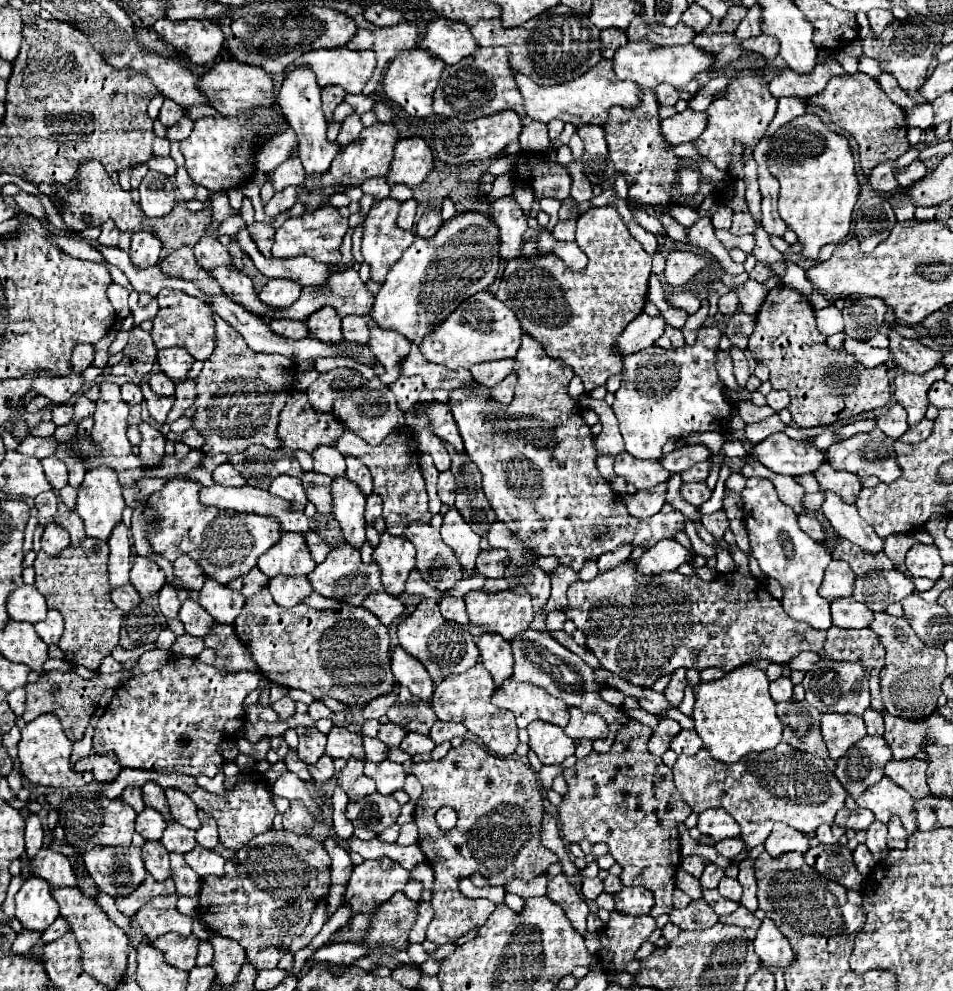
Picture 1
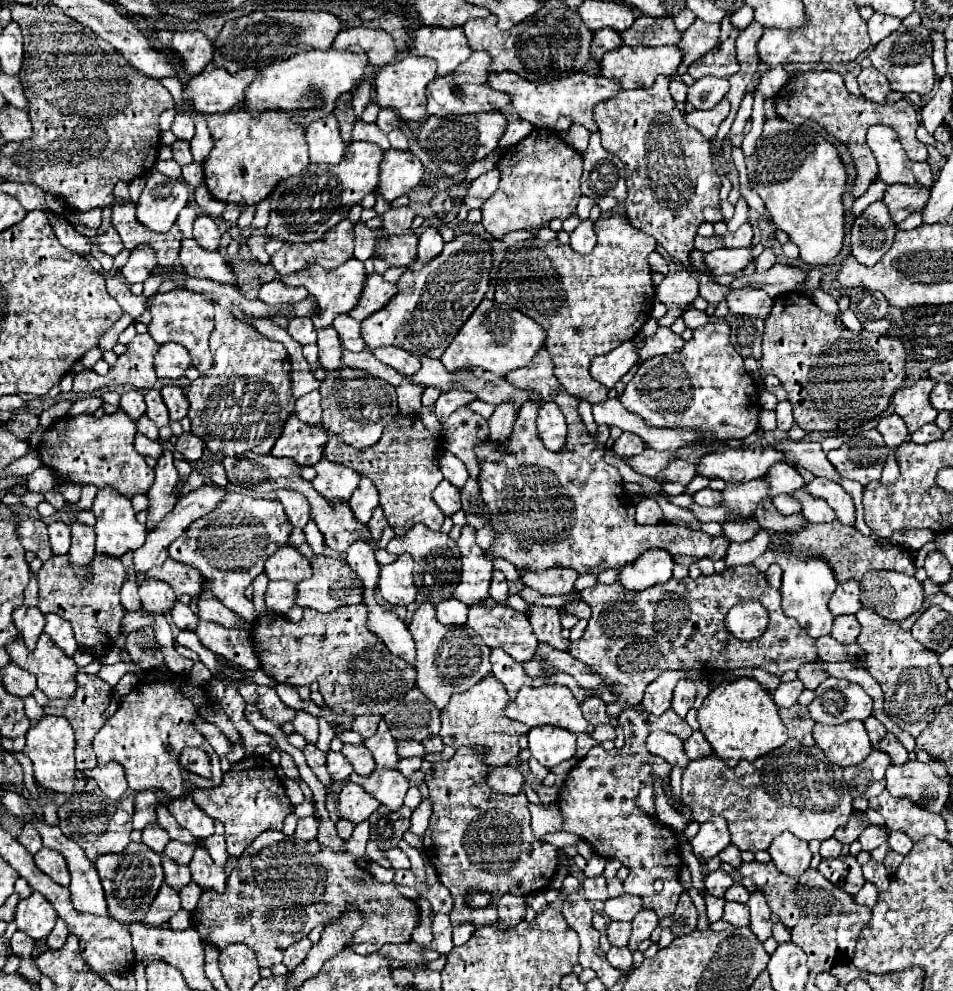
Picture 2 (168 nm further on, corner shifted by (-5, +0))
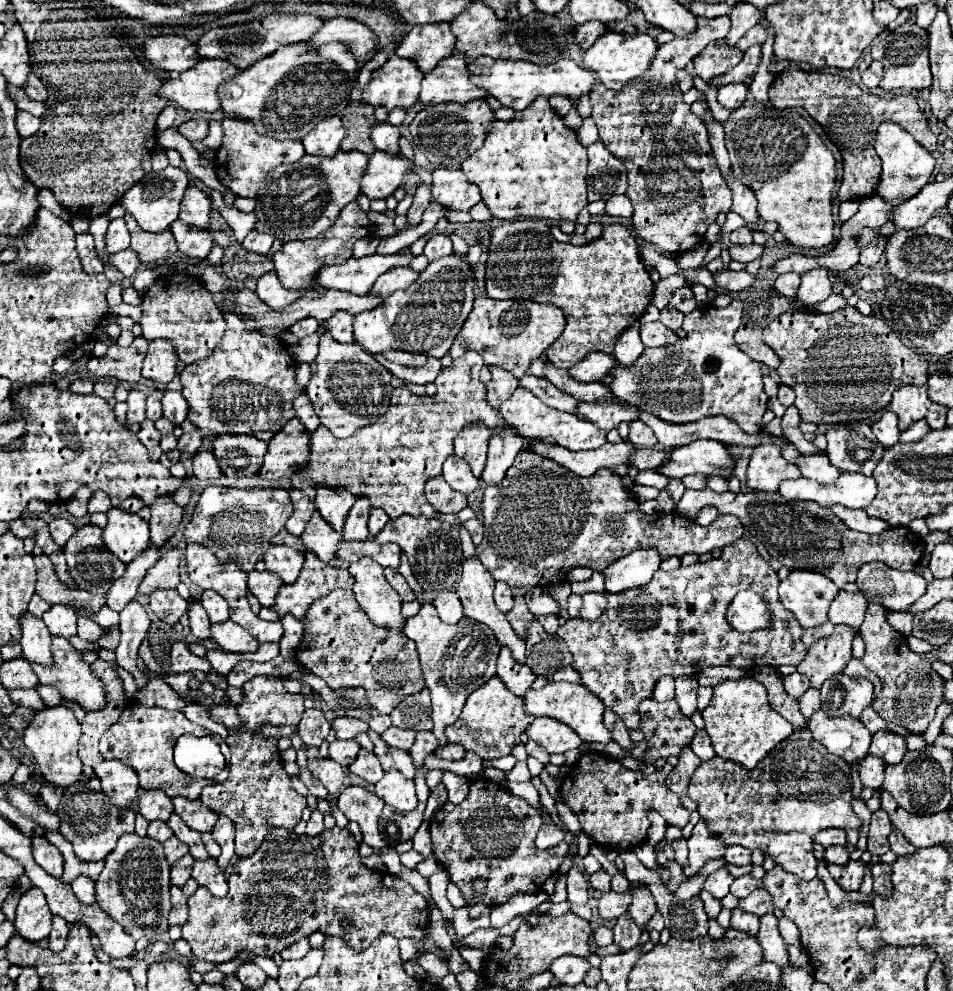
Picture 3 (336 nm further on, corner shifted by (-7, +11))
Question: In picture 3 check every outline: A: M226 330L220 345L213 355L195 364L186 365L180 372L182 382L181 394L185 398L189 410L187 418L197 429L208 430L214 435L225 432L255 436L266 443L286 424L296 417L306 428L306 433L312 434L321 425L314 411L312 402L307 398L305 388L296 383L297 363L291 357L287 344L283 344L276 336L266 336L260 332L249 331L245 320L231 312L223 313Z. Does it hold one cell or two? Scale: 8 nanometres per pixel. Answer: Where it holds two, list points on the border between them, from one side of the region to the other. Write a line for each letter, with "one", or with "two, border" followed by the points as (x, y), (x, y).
A: two, border (304, 393), (302, 392), (292, 402), (295, 416)

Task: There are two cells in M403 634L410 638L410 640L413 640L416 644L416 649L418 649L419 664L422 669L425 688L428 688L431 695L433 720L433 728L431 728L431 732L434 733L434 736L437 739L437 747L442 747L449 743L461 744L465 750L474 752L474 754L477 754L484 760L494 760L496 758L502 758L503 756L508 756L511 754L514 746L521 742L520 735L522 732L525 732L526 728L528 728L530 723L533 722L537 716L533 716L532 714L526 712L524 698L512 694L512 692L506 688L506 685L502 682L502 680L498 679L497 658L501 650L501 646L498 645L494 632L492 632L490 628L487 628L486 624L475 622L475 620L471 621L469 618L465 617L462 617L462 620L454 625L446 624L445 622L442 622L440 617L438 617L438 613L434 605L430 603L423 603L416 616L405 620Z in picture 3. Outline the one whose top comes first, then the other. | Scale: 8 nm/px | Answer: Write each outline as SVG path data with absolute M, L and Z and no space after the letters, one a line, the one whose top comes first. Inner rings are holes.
M423 603L416 616L405 620L403 634L413 640L418 649L425 688L428 688L431 695L431 732L437 739L437 747L442 747L449 744L446 727L458 720L470 693L497 676L497 658L501 646L486 624L465 617L454 625L446 624L430 603Z
M494 676L470 693L458 720L446 727L445 733L449 743L461 744L465 750L474 752L484 760L494 760L511 754L514 746L521 742L522 732L536 718L525 711L524 698L512 694L502 680Z

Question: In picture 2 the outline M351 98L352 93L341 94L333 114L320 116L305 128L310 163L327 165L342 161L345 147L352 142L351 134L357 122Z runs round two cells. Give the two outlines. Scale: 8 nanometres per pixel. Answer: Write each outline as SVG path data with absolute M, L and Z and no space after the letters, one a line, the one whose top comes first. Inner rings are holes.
M352 93L341 94L333 109L333 115L338 120L340 136L342 136L344 144L352 142L351 134L357 122L353 113L351 98Z
M333 114L320 116L305 128L309 146L309 160L313 164L337 164L342 161L345 147L340 136L339 123Z

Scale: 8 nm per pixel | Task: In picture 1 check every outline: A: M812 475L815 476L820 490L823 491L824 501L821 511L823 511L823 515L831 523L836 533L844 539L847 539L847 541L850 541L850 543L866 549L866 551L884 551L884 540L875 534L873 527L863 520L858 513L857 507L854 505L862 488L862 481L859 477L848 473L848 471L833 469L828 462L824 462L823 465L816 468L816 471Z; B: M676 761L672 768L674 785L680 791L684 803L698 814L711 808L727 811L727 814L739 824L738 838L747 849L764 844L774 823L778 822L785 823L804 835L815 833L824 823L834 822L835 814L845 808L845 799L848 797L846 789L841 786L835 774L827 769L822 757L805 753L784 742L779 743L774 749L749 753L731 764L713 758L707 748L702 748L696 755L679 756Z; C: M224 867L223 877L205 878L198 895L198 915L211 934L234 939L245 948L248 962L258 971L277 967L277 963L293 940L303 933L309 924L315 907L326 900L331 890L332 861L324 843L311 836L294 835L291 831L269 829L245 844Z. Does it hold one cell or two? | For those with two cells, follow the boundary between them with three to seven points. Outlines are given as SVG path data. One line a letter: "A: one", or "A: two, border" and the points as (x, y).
A: two, border (823, 491), (825, 489), (832, 490), (848, 503), (853, 504)
B: one
C: one

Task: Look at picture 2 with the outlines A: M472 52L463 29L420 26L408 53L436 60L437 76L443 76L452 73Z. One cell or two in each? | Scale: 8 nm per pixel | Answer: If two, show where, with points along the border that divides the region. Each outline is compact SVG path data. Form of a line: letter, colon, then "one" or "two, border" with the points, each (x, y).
A: one

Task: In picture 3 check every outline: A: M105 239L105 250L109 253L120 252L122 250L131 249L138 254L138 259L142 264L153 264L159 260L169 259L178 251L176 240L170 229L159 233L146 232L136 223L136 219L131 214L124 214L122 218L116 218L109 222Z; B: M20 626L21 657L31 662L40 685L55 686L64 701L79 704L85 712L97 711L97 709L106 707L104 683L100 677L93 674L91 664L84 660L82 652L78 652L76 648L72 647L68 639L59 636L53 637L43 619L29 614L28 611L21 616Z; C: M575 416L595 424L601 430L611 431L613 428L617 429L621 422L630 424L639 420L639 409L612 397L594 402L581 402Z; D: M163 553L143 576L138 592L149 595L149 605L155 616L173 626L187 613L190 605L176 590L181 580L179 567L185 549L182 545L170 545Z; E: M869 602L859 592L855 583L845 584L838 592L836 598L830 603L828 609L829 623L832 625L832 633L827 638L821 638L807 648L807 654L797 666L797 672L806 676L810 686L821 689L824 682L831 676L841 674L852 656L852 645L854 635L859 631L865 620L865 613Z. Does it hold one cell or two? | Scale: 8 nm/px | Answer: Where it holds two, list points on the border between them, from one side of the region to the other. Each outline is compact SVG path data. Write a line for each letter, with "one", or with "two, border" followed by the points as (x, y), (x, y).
A: two, border (124, 217), (124, 223), (130, 237), (129, 248)
B: two, border (52, 636), (50, 650), (54, 663), (47, 665), (31, 664)
C: one
D: two, border (175, 589), (159, 588), (148, 594)
E: two, border (832, 626), (844, 623), (857, 630)

